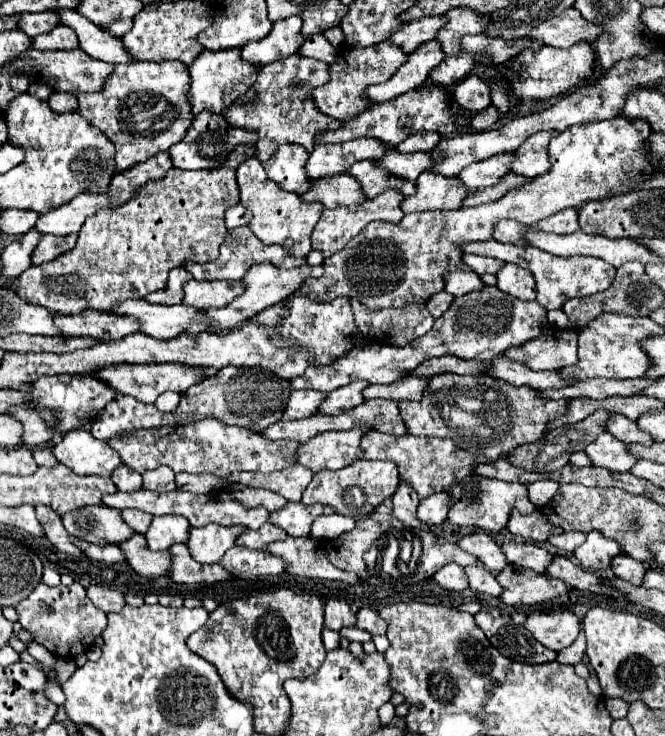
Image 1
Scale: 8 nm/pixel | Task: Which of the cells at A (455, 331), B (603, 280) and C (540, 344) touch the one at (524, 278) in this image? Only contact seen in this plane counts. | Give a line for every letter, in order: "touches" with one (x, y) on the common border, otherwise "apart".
A: touches (513, 295)
B: touches (530, 272)
C: apart

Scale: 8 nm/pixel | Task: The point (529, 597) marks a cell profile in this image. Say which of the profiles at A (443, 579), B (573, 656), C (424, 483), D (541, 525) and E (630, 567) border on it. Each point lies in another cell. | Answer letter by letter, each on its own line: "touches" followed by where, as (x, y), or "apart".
A: apart
B: apart
C: apart
D: apart
E: apart

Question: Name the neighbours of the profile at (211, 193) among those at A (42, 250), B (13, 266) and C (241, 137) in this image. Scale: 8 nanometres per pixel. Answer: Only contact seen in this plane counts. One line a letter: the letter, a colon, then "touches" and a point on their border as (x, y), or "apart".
A: touches (60, 255)
B: touches (25, 270)
C: touches (217, 166)

